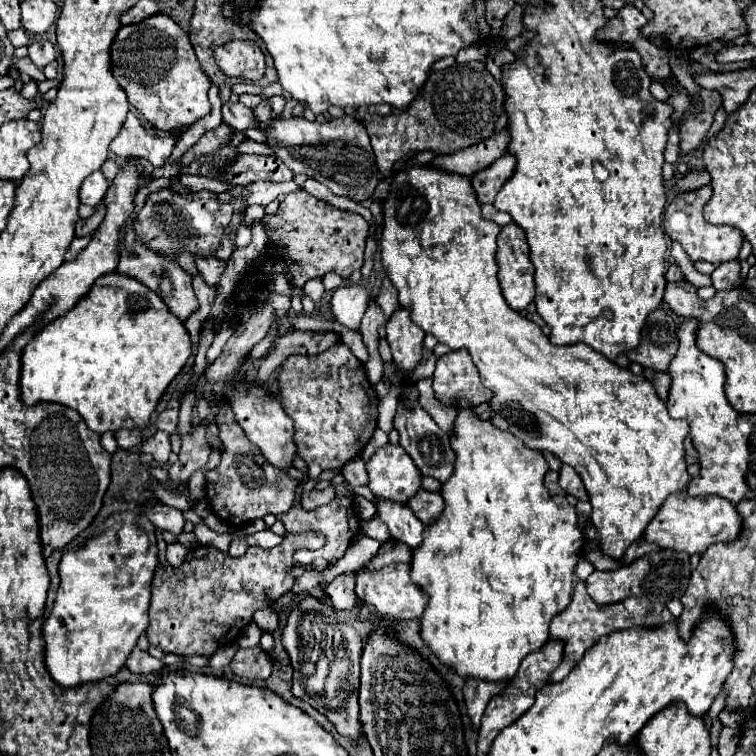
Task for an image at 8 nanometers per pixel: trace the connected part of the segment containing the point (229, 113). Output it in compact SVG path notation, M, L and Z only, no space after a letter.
M242 103L222 105L222 121L236 131L246 131L246 129L262 131L264 129L264 125L256 125L256 115L252 113L252 109Z

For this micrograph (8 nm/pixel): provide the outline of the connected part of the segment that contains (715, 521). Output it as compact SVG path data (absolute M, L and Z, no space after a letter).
M682 491L670 495L664 501L658 515L646 527L644 539L658 543L664 549L702 555L714 543L728 543L740 537L740 525L740 513L736 513L736 507L730 501L724 501L716 495L691 497L686 491Z

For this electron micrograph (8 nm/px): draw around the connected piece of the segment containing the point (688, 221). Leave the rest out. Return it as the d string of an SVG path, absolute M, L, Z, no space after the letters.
M710 185L698 187L694 191L678 193L664 213L664 231L672 241L678 241L682 245L682 249L688 253L692 261L710 261L720 265L724 261L738 259L744 237L736 227L716 227L702 217L702 209L710 197L712 197Z

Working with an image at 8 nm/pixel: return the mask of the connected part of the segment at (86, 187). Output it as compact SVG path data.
M100 171L92 173L90 177L84 179L84 183L80 187L80 201L82 201L82 205L96 207L104 199L106 189L108 189L108 183L106 183L104 175Z

